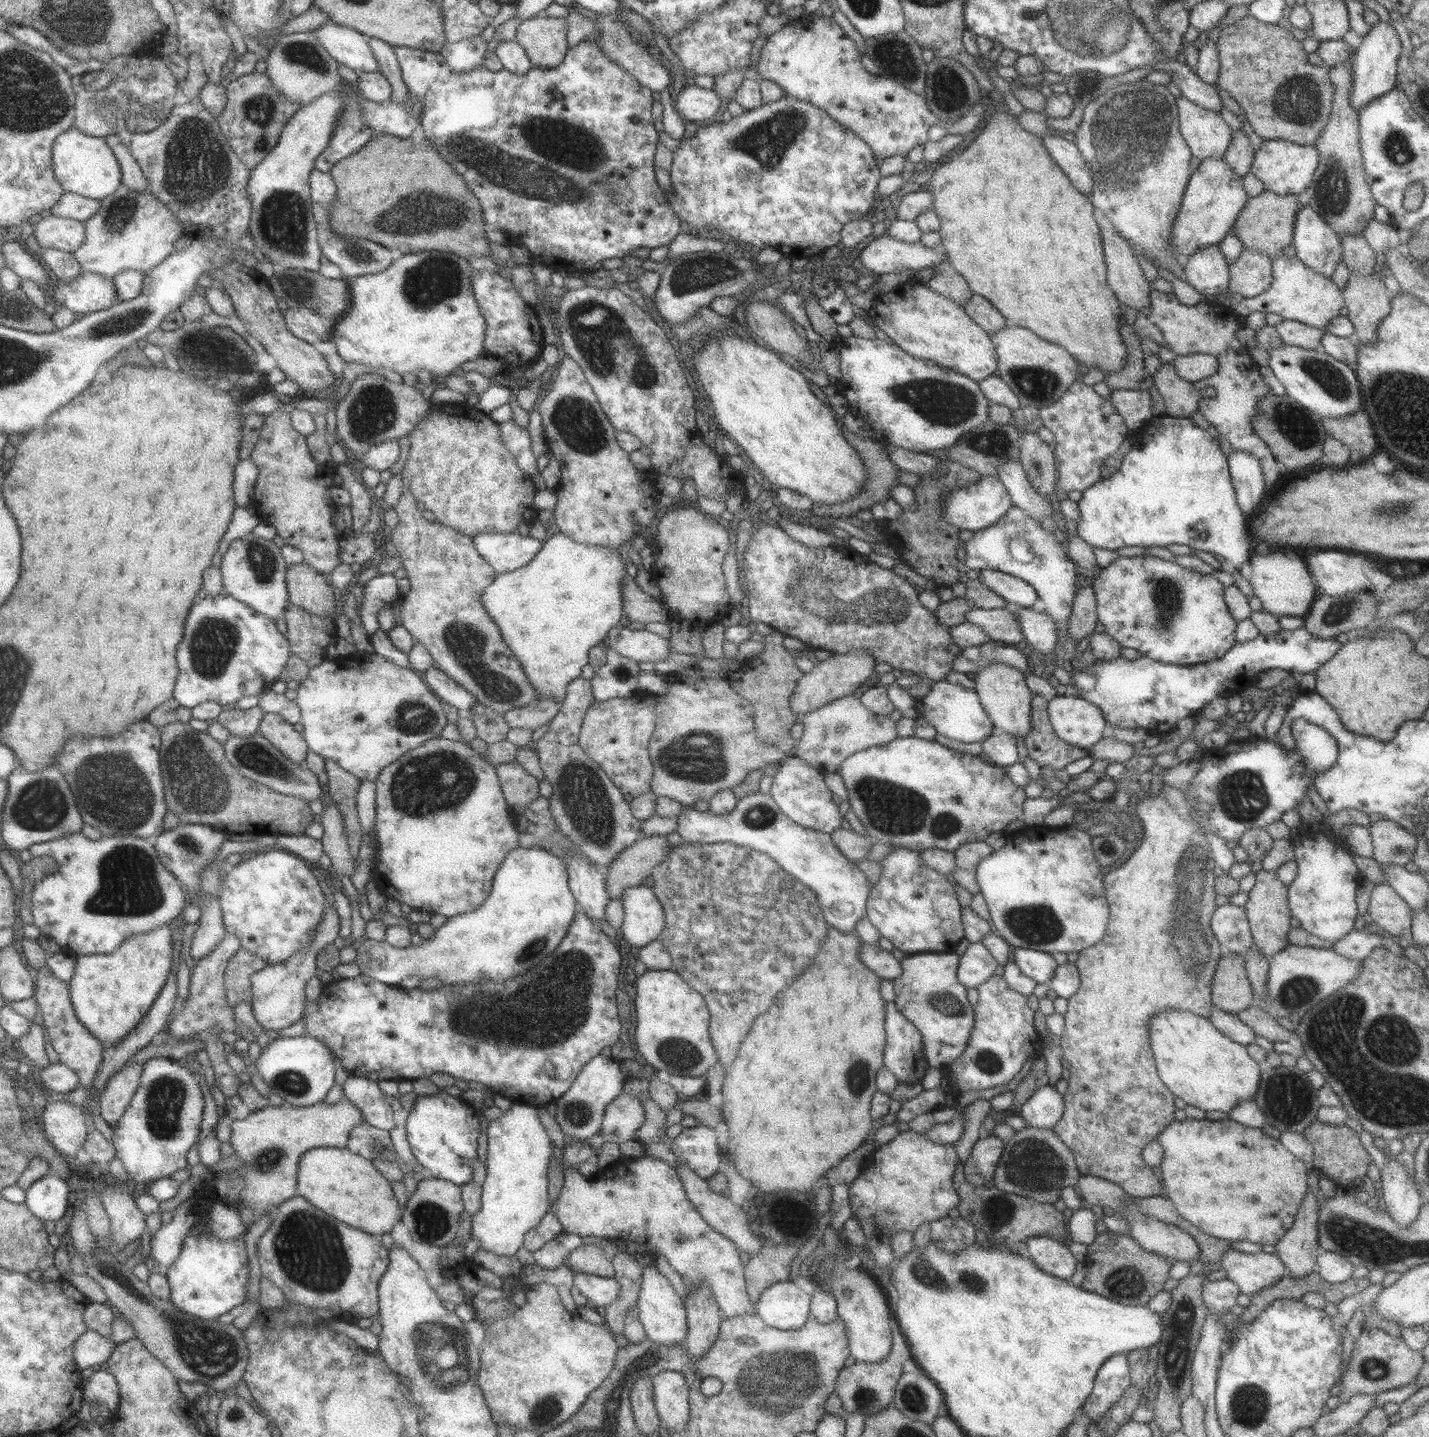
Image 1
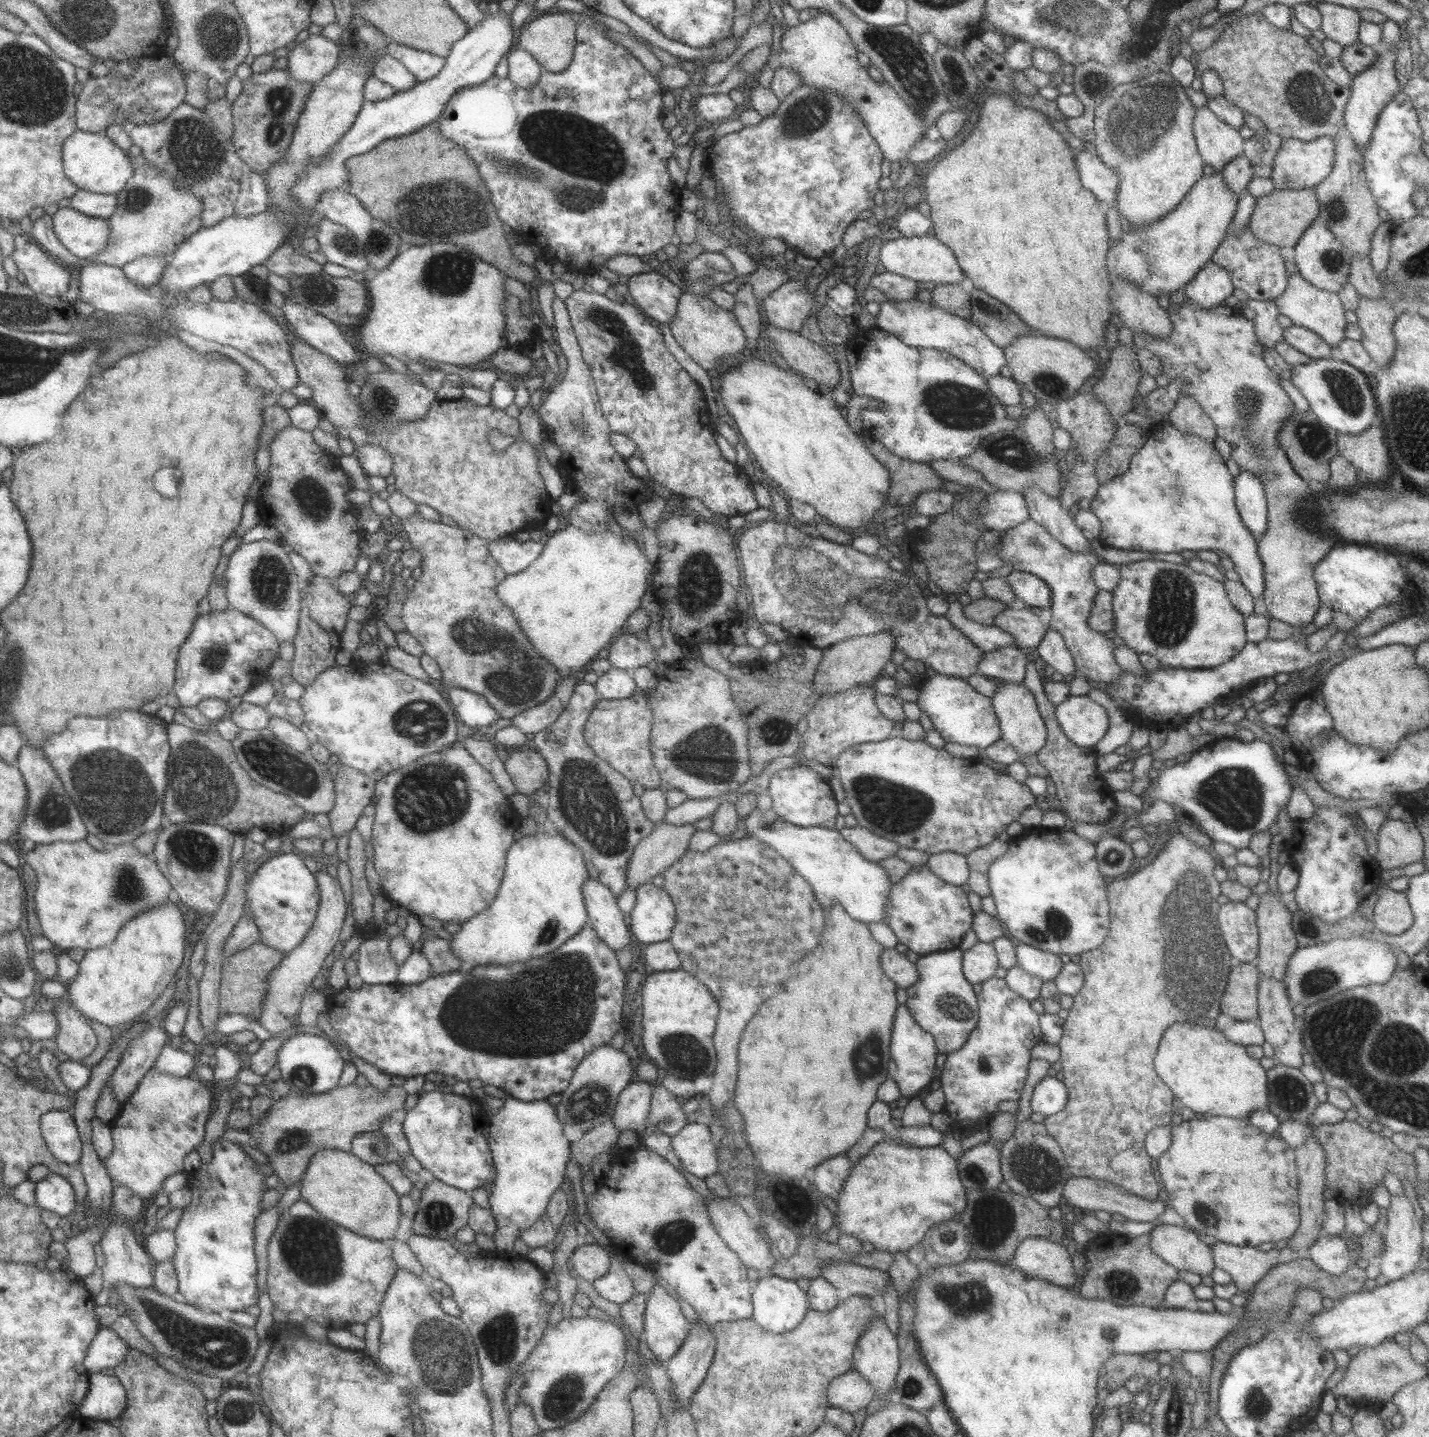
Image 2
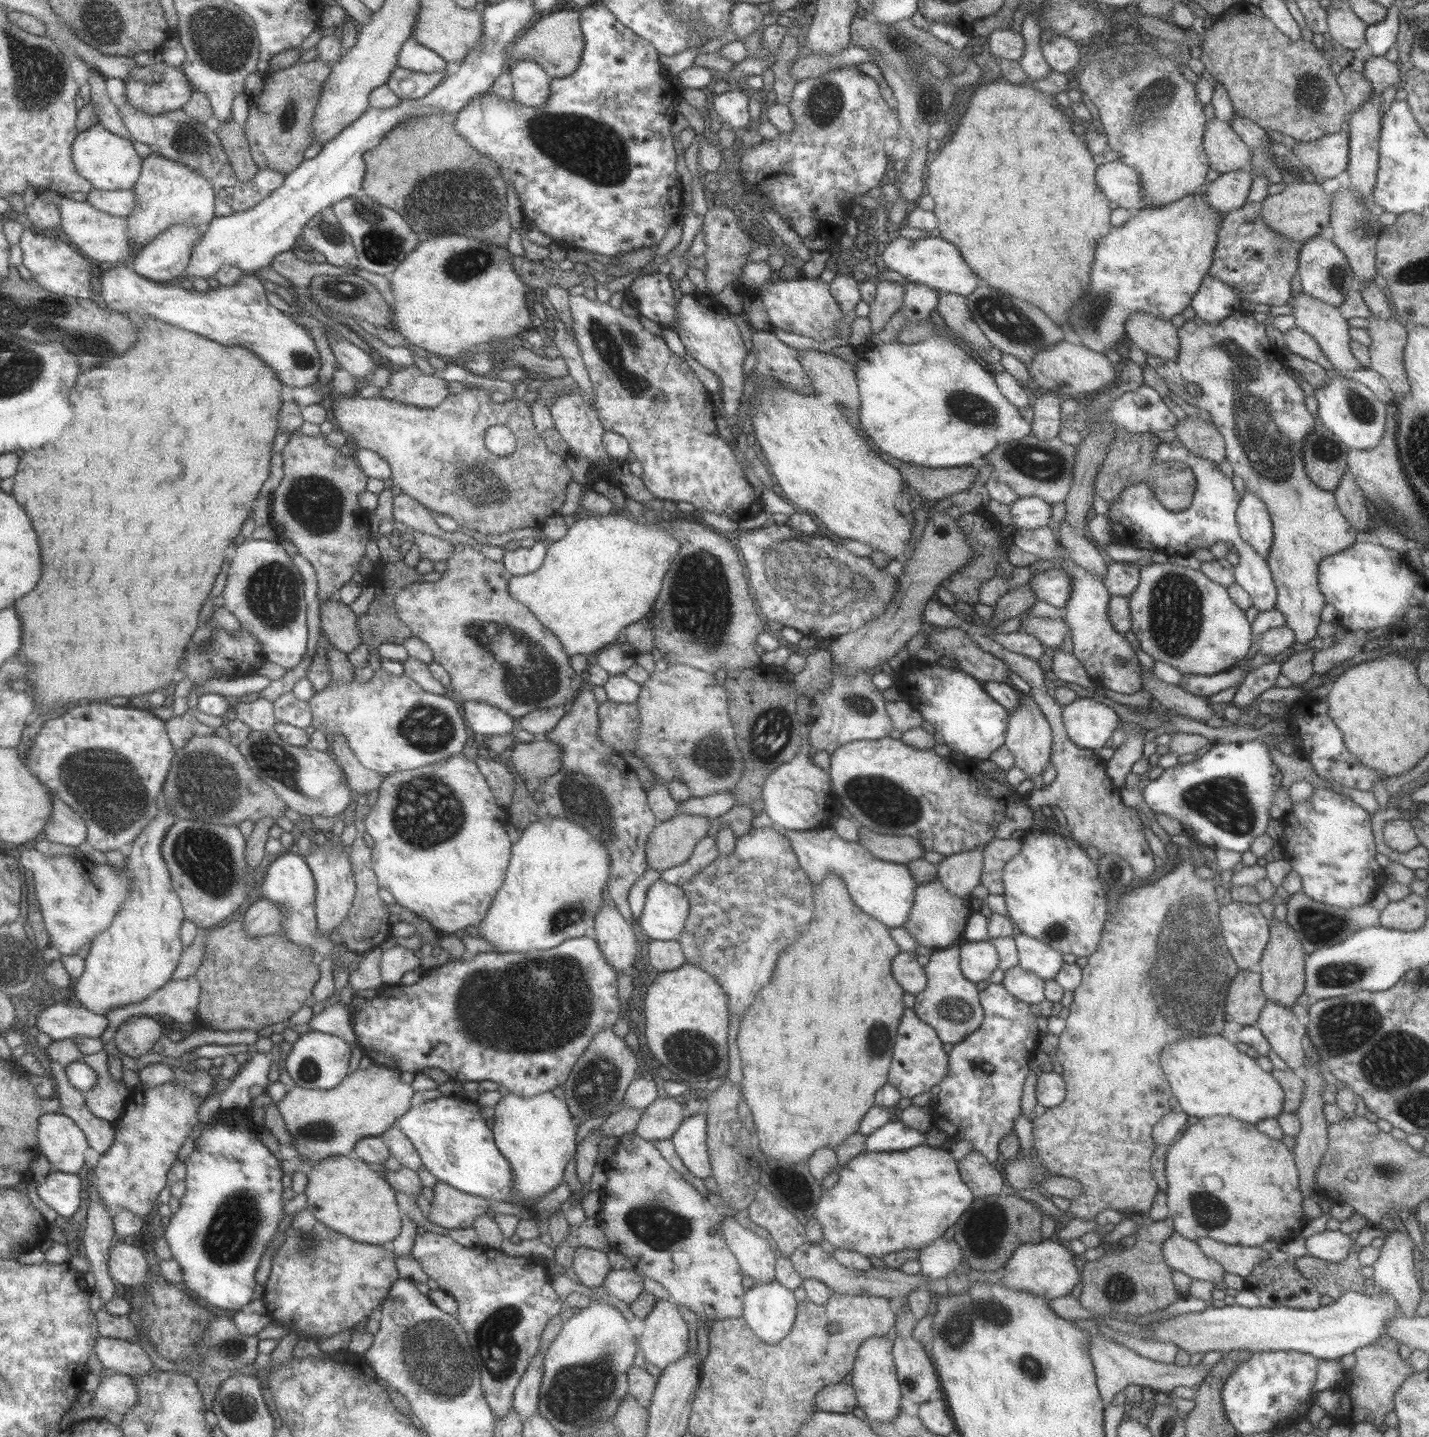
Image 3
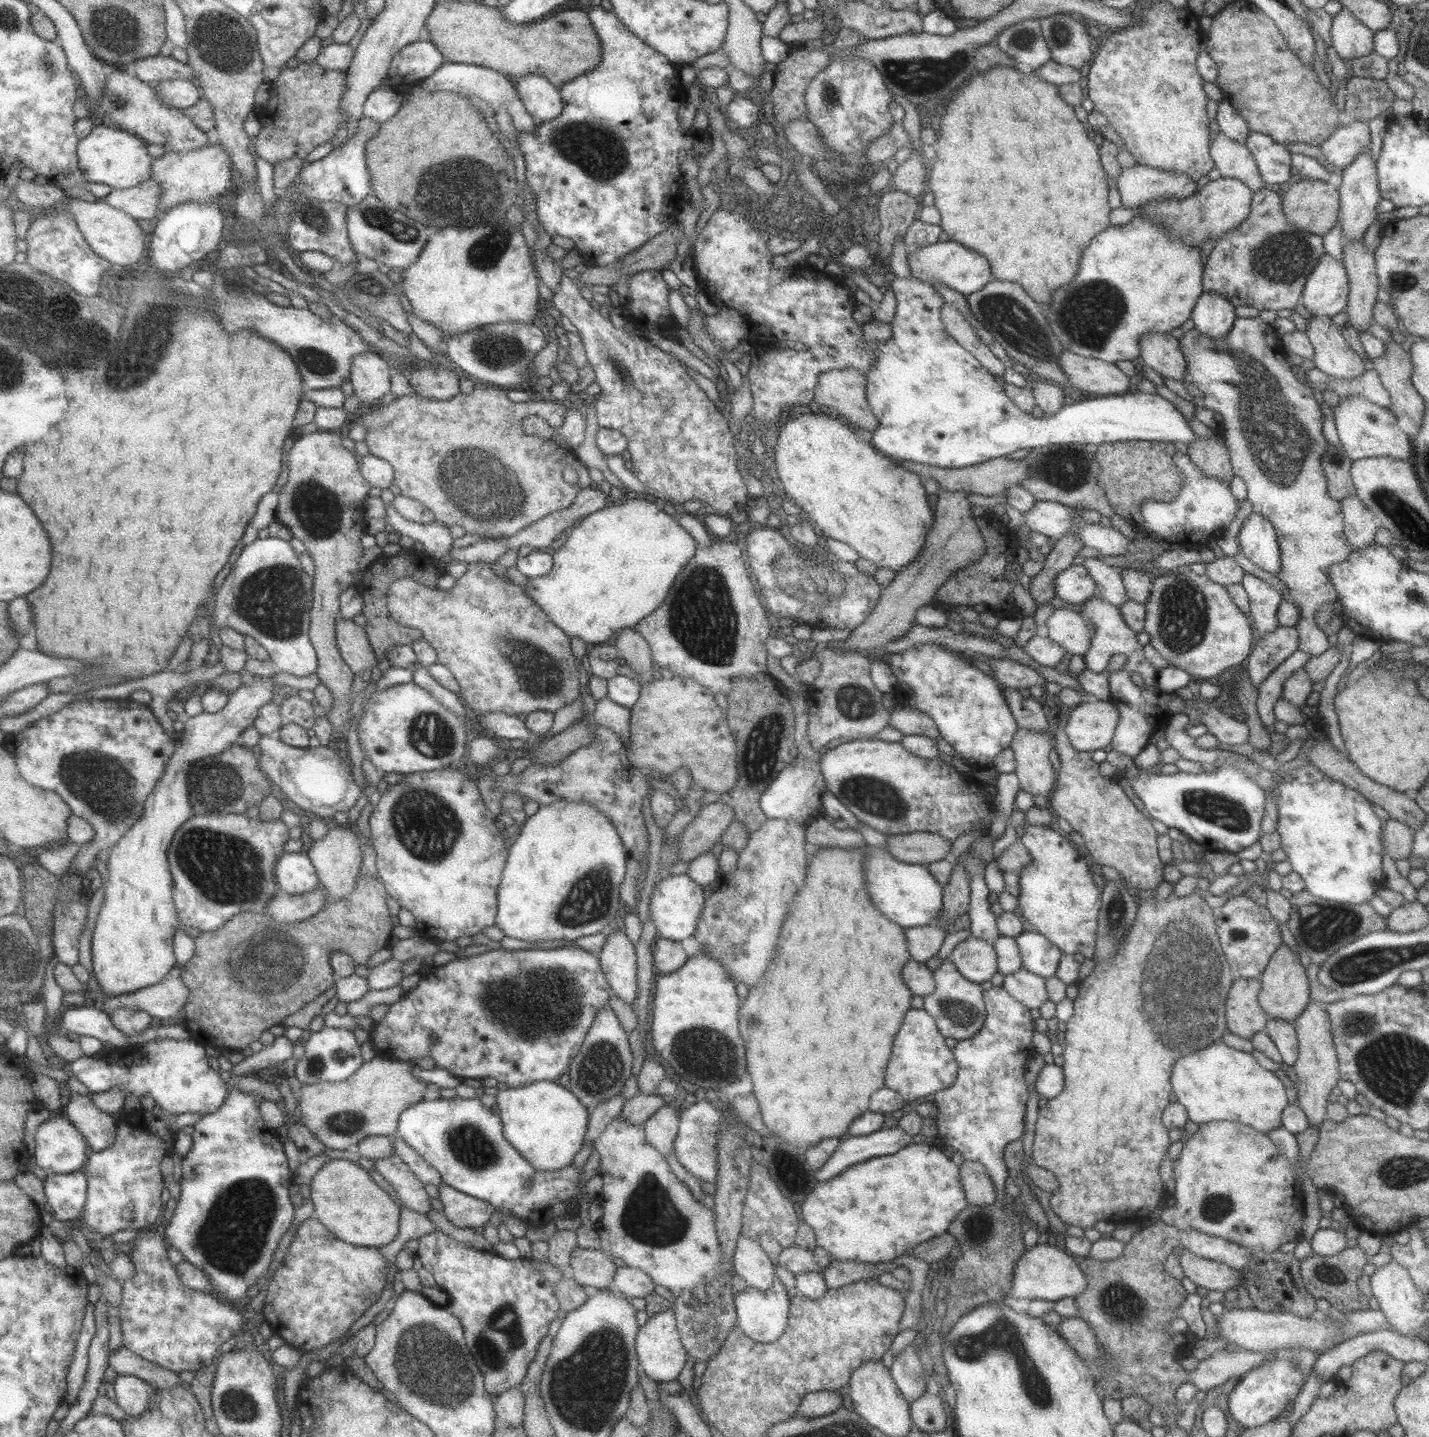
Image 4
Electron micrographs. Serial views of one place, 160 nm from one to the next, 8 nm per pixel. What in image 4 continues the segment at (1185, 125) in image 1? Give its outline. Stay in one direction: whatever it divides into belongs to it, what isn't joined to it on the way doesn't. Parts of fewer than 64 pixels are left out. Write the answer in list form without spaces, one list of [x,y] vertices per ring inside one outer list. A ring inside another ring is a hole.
[[[1218,133],[1210,144],[1210,154],[1222,177],[1241,180],[1254,192],[1265,187],[1257,162],[1246,146]]]

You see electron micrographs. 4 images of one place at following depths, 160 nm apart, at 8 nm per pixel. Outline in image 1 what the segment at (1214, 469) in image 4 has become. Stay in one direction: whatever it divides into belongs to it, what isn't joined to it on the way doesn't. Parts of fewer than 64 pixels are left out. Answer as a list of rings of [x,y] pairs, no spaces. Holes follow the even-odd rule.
[[[1162,363],[1152,379],[1165,402],[1166,414],[1173,417],[1194,418],[1198,421],[1196,413],[1199,411],[1200,391],[1194,389],[1189,380],[1182,378],[1173,364]]]

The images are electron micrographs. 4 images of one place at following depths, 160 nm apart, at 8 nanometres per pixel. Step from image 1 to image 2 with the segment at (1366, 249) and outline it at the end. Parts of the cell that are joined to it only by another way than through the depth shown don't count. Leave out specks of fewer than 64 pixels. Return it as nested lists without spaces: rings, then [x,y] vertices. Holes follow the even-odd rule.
[[[1352,255],[1349,282],[1353,284],[1360,296],[1369,299],[1379,299],[1384,296],[1385,283],[1378,280],[1368,255]]]

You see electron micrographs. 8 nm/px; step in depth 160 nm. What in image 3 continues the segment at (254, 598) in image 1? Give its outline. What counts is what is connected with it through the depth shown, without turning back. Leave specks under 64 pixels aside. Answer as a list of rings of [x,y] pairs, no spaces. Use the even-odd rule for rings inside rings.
[[[254,538],[240,541],[228,575],[221,597],[224,605],[238,616],[246,630],[265,644],[268,660],[286,670],[298,666],[308,644],[304,584],[280,541]]]

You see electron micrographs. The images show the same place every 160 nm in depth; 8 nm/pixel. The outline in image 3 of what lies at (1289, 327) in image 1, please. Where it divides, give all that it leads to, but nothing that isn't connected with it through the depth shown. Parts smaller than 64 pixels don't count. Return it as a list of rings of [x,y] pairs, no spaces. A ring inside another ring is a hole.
[[[1294,327],[1287,330],[1283,337],[1285,340],[1284,348],[1288,348],[1288,350],[1299,354],[1302,358],[1320,364],[1320,366],[1323,366],[1327,371],[1334,368],[1311,334],[1304,332],[1301,328]]]

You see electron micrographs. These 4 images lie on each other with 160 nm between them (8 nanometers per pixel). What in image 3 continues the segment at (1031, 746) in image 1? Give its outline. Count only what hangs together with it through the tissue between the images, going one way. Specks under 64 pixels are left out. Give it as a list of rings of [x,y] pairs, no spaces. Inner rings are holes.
[[[971,631],[972,642],[976,643],[982,650],[990,652],[1001,658],[1009,670],[1019,674],[1032,690],[1029,696],[1039,705],[1042,714],[1047,718],[1053,732],[1052,752],[1050,764],[1056,769],[1057,775],[1053,783],[1042,789],[1033,789],[1030,796],[1024,798],[1028,806],[1038,810],[1044,805],[1058,806],[1067,817],[1067,828],[1073,839],[1082,847],[1094,845],[1100,855],[1114,853],[1127,860],[1136,878],[1144,880],[1153,872],[1154,854],[1148,846],[1143,833],[1143,824],[1134,807],[1128,807],[1122,802],[1120,792],[1122,788],[1113,786],[1112,781],[1106,774],[1105,765],[1107,760],[1098,757],[1098,750],[1079,747],[1070,740],[1062,718],[1063,707],[1048,694],[1044,685],[1045,673],[1040,669],[1039,661],[1036,659],[1006,650],[1000,643],[992,641],[992,636],[982,635],[979,631]]]

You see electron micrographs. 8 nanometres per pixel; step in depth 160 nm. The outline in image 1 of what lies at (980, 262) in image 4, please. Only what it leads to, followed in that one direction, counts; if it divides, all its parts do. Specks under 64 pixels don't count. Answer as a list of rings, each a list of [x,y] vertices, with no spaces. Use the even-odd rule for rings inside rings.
[[[891,236],[877,237],[859,254],[859,259],[869,273],[884,274],[914,269],[915,272],[928,266],[940,264],[943,256],[925,247],[922,243],[902,242]]]

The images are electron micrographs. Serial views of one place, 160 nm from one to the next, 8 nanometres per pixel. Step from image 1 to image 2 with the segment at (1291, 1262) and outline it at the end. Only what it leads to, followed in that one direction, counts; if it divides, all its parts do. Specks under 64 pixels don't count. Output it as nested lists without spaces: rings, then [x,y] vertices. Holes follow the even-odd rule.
[[[1313,1126],[1311,1136],[1304,1146],[1296,1148],[1296,1166],[1298,1170],[1299,1186],[1299,1211],[1301,1216],[1298,1230],[1289,1238],[1288,1245],[1297,1258],[1308,1258],[1308,1250],[1317,1239],[1324,1234],[1323,1223],[1325,1222],[1324,1197],[1322,1193],[1326,1190],[1326,1155],[1318,1141],[1313,1137]]]

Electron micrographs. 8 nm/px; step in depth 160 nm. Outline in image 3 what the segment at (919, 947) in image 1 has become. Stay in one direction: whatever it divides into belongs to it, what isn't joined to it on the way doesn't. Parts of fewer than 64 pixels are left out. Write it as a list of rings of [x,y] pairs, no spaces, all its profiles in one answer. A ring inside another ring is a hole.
[[[938,879],[916,885],[913,907],[903,927],[910,936],[922,946],[933,950],[946,949],[959,945],[969,916],[973,913],[969,896],[959,897],[952,894]]]

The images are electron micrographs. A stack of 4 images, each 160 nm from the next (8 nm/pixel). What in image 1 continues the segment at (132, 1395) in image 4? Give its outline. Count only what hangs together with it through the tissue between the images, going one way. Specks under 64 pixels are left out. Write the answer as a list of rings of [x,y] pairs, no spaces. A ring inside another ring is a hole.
[[[97,1369],[85,1388],[88,1403],[99,1400],[110,1408],[112,1418],[118,1414],[122,1402],[121,1384],[112,1371]]]

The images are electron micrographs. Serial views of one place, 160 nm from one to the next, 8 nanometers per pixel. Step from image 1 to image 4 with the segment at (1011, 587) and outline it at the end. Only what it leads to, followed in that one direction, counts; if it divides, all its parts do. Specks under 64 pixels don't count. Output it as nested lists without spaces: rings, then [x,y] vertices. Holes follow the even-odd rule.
[[[1070,566],[1070,568],[1066,568],[1064,572],[1060,572],[1058,576],[1056,576],[1056,596],[1062,599],[1065,603],[1071,605],[1069,608],[1073,610],[1072,606],[1076,604],[1083,605],[1086,600],[1090,600],[1092,596],[1096,596],[1098,592],[1098,588],[1096,587],[1096,583],[1092,580],[1092,577],[1088,575],[1088,571],[1084,566]]]

